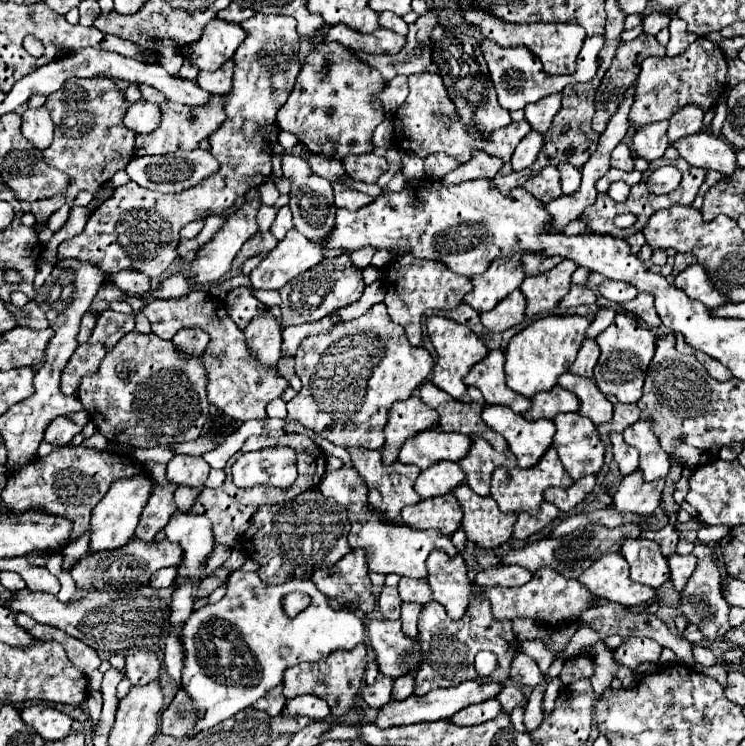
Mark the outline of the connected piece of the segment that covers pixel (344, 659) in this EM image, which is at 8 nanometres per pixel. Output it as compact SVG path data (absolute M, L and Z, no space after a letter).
M360 643L352 651L336 651L334 655L330 655L324 661L300 663L300 665L286 669L283 694L286 699L292 699L299 695L316 695L330 705L330 713L334 717L342 717L356 705L356 699L362 689L364 669L366 669L366 645Z

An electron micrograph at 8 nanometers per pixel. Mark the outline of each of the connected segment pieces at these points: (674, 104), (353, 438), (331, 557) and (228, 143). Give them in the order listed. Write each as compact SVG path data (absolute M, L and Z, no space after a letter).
M698 37L682 55L678 57L646 57L642 61L640 75L634 87L634 103L630 109L630 127L638 127L670 119L678 109L688 103L696 103L702 111L710 111L722 97L726 89L728 65L726 57L712 41Z
M376 303L362 317L336 323L330 331L310 335L300 343L296 351L296 375L302 381L302 389L288 403L286 419L246 421L240 425L238 433L230 435L220 447L202 457L212 469L224 469L226 461L244 445L244 439L262 433L280 437L286 433L284 427L292 421L300 422L335 445L379 450L384 445L388 409L394 401L408 399L418 383L426 381L434 367L432 363L432 355L424 347L412 347L404 329L390 321L386 305Z
M310 489L290 503L260 507L240 543L260 565L258 577L270 585L290 579L308 579L312 571L332 567L342 555L352 551L346 539L348 533L348 511L334 499L326 499L318 489Z
M256 13L246 19L242 27L246 39L234 53L234 87L224 101L226 121L210 135L210 153L218 159L220 169L210 175L210 179L198 183L198 187L190 187L190 191L182 191L180 195L162 195L138 187L132 181L118 187L106 203L92 211L82 233L60 243L60 259L76 257L94 261L106 275L132 267L148 277L160 277L178 255L178 233L184 225L206 219L208 215L222 215L248 189L268 181L272 171L272 149L270 143L258 135L258 127L276 121L276 111L286 103L296 83L302 67L296 55L300 37L294 19L286 15Z

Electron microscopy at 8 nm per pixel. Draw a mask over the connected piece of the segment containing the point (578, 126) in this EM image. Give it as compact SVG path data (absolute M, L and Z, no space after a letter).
M608 39L608 41L606 41L606 45L602 47L602 51L600 51L600 55L598 55L598 73L594 75L592 81L572 83L572 85L566 85L566 87L564 87L564 91L562 91L562 107L560 107L558 115L554 117L552 127L550 127L550 129L546 131L546 135L544 135L544 147L542 147L542 151L538 153L538 159L536 159L530 167L518 171L518 173L514 171L514 173L510 173L510 175L506 175L506 177L504 177L504 175L498 175L498 177L494 179L494 183L498 185L498 189L500 189L504 195L506 195L510 189L520 187L522 183L526 183L530 177L534 177L540 169L544 169L544 167L548 167L548 165L572 163L574 167L582 169L582 165L590 159L590 155L594 155L594 151L598 149L598 139L600 139L600 133L592 131L592 127L590 127L590 121L592 121L592 115L594 115L594 91L596 91L596 87L600 85L602 75L604 75L606 69L610 67L612 57L614 57L618 45L620 45L618 39Z

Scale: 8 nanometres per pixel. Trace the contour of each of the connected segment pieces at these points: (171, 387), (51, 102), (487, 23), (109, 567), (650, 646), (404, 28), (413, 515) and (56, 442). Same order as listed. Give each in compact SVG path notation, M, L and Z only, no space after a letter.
M126 333L120 343L104 357L100 369L94 375L82 379L78 389L78 399L90 413L90 421L96 429L108 437L112 443L122 443L128 447L156 447L168 443L184 443L200 437L204 423L210 415L210 403L206 399L206 371L202 359L184 359L178 355L172 341L164 341L158 335Z
M92 77L92 79L74 79L72 85L76 87L74 91L60 89L54 95L48 95L46 99L46 107L52 115L56 129L52 145L46 151L42 151L44 161L48 165L54 165L56 169L68 175L70 187L66 189L66 193L56 195L52 201L42 199L32 203L30 211L36 215L36 223L44 223L64 203L72 205L80 189L94 193L98 187L110 181L118 169L124 169L134 155L136 133L122 125L122 117L128 105L116 81L104 77Z
M466 11L464 13L466 23L478 27L482 31L482 37L492 39L500 47L516 47L524 45L530 49L532 55L536 55L544 71L550 75L572 75L576 71L576 59L582 49L582 43L586 39L586 33L578 25L566 25L566 23L532 23L532 25L516 25L516 23L504 23L502 19L482 13L482 11Z
M138 537L132 539L132 543L126 543L114 551L100 551L100 553L88 553L84 555L72 569L70 575L76 581L76 587L82 593L88 591L134 591L138 587L148 585L150 575L162 567L180 565L182 561L182 549L168 539L162 543L158 541L142 541Z
M632 637L630 641L626 641L618 649L614 649L614 661L632 669L632 671L636 671L638 665L644 663L644 661L658 663L660 651L662 651L662 645L658 645L656 641Z
M384 11L380 15L380 25L386 27L386 29L390 29L390 31L396 31L400 35L408 33L408 25L404 23L404 19L398 17L398 15L394 15L394 13L390 13L390 11Z
M452 493L418 501L414 507L404 507L400 515L414 529L436 529L442 535L452 535L462 521L462 509Z
M60 415L58 419L54 419L48 425L48 429L44 433L44 441L48 441L52 447L62 447L62 445L68 445L72 441L72 437L80 431L82 431L82 427L78 427L70 417Z

